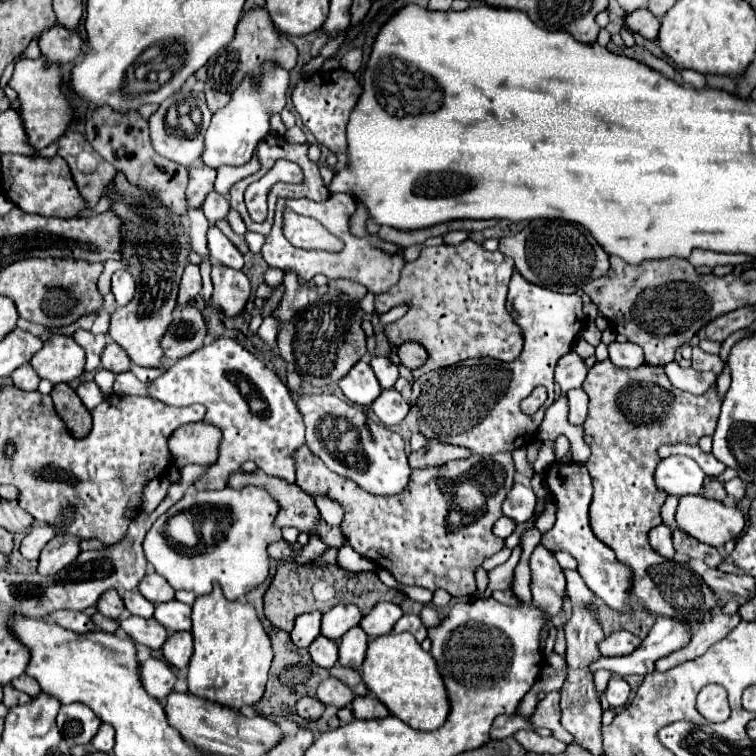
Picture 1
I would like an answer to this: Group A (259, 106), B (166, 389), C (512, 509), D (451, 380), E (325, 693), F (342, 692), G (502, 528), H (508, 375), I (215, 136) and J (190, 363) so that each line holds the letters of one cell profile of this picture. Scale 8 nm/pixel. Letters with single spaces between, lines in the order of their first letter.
A I
B J
C
D H
E F
G

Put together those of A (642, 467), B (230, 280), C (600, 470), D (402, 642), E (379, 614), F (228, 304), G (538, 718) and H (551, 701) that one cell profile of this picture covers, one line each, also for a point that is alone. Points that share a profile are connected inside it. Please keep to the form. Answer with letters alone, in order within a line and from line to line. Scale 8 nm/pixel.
A C
B F
D
E
G H

